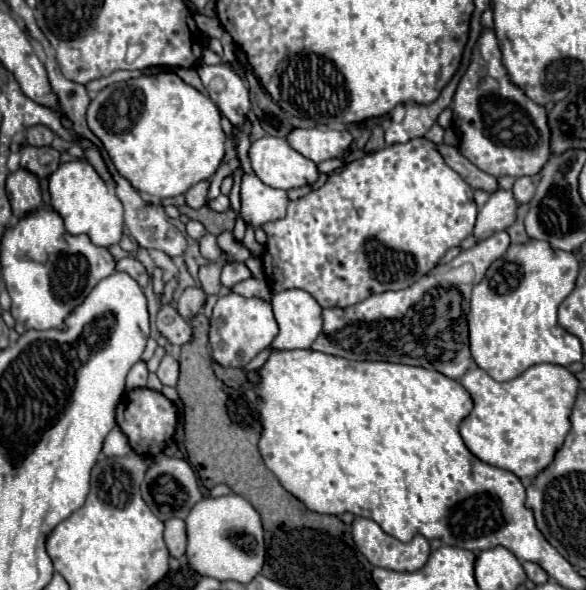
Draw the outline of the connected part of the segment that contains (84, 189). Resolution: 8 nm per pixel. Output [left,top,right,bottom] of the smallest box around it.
[49,160,123,248]

